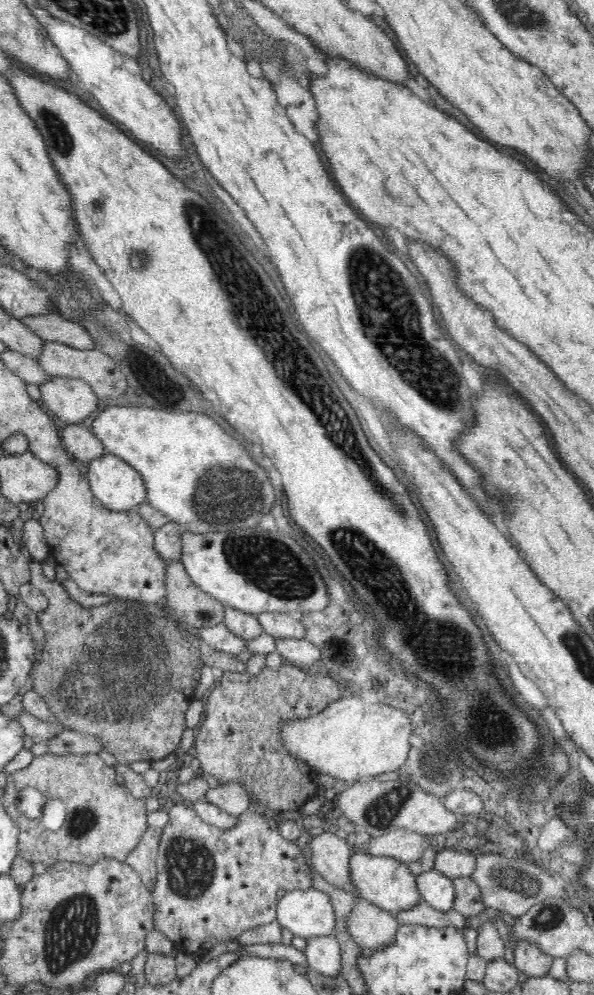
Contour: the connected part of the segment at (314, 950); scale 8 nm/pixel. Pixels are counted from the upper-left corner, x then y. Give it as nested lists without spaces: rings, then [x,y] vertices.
[[[334,934],[307,939],[303,951],[307,966],[324,976],[335,977],[341,970],[340,945]]]

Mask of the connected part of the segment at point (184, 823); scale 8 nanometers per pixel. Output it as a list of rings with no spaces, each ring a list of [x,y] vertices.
[[[172,801],[169,804],[170,810],[167,812],[169,819],[167,825],[162,828],[162,834],[160,835],[159,847],[156,857],[156,885],[151,890],[153,898],[153,929],[159,930],[165,937],[173,940],[179,947],[186,951],[194,952],[199,948],[212,948],[224,942],[224,940],[232,940],[232,938],[238,938],[245,930],[268,924],[277,920],[276,918],[276,903],[277,899],[285,893],[285,891],[291,890],[306,890],[313,886],[311,884],[311,876],[314,869],[310,856],[308,855],[307,847],[300,844],[297,841],[286,840],[277,828],[270,828],[267,821],[267,813],[259,811],[257,809],[251,809],[242,813],[238,817],[238,822],[234,826],[230,826],[228,830],[218,829],[211,824],[204,822],[200,817],[200,813],[197,813],[194,809],[188,808],[177,801]]]

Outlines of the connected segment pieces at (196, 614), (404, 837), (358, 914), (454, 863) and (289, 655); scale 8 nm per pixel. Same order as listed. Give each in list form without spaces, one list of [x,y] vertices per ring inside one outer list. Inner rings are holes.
[[[181,560],[170,561],[165,568],[166,608],[184,625],[206,628],[223,623],[224,606],[219,601],[204,593],[188,577]]]
[[[405,829],[391,830],[388,834],[372,838],[362,847],[373,855],[395,858],[409,864],[418,860],[424,850],[430,846],[432,838],[427,835],[412,833]]]
[[[359,898],[346,920],[346,930],[358,946],[376,950],[396,934],[399,923],[394,913],[378,908]]]
[[[462,846],[456,848],[458,852],[452,848],[439,850],[433,868],[450,879],[470,877],[476,868],[475,854],[468,850],[460,852],[460,848]]]
[[[275,638],[276,651],[285,663],[307,669],[322,659],[324,652],[306,638]]]

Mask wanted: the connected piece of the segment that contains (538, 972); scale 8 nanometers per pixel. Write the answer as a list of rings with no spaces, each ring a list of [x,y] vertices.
[[[520,940],[515,943],[514,963],[518,972],[526,976],[546,976],[550,972],[553,957],[541,952],[533,942],[530,944],[527,940]]]

